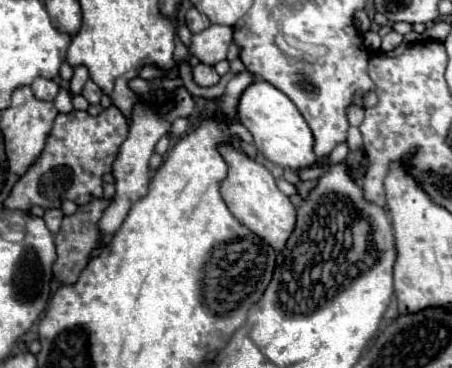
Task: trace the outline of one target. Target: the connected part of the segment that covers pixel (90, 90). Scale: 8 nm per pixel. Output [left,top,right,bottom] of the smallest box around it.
[83,79,103,105]

